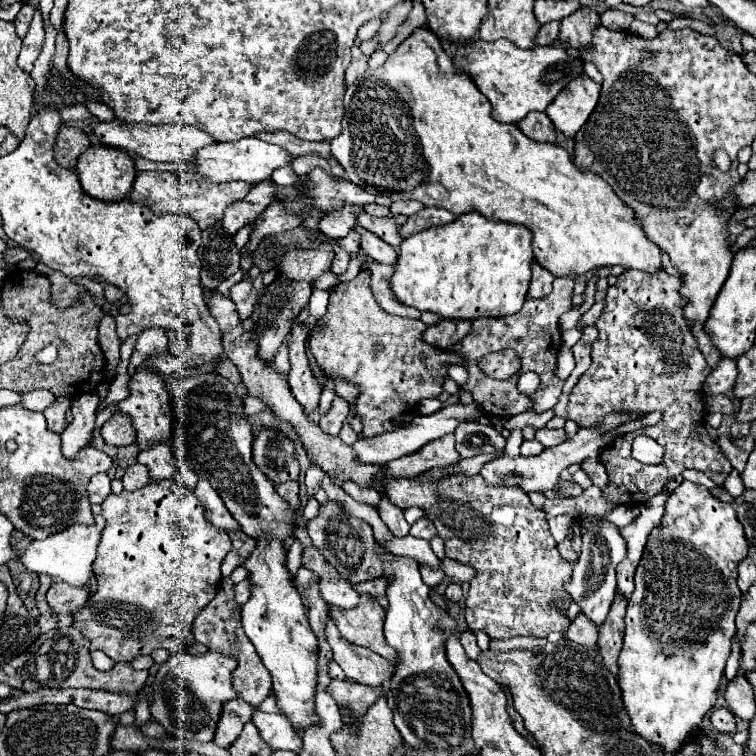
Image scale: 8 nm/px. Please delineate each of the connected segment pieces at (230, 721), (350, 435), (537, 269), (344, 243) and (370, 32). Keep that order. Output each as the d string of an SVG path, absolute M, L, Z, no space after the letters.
M232 700L230 704L226 704L226 708L222 710L218 728L216 728L216 736L214 736L214 744L220 748L230 748L234 744L234 740L240 736L242 726L246 722L250 722L254 714L252 704L248 704L246 700Z
M350 416L343 423L342 429L339 433L339 438L346 445L352 446L358 440L358 436L351 428L349 422L350 422Z
M536 260L532 262L532 282L530 282L530 290L528 296L530 298L544 298L552 292L552 280L554 276L550 272L546 272L540 264L536 264Z
M352 228L348 236L344 236L344 238L338 240L338 244L340 244L340 248L346 250L348 254L356 254L358 248L360 248L360 234L356 234L356 231Z
M372 18L372 20L368 20L366 24L360 26L358 38L360 38L360 40L370 40L370 38L376 34L376 30L378 30L378 18Z

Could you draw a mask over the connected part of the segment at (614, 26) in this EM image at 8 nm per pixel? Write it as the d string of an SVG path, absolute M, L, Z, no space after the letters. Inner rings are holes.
M606 10L602 14L602 26L606 26L608 30L628 30L630 24L632 24L634 16L632 14L626 14L626 12L618 12L618 10Z

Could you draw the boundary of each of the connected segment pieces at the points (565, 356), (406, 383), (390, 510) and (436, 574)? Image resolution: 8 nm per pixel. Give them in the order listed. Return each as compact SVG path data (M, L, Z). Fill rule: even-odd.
M562 346L562 350L558 352L558 368L556 368L556 372L558 372L558 376L560 376L562 380L566 380L572 370L574 370L572 350L566 348L566 346Z
M362 268L354 280L342 282L328 292L328 312L310 332L310 352L328 378L342 376L360 388L356 416L364 422L362 434L388 432L398 426L394 422L398 416L412 410L420 400L436 398L442 392L446 366L458 364L460 358L426 344L420 336L426 324L420 320L382 312L370 292L368 268Z
M382 500L380 508L378 508L378 514L380 514L380 518L384 520L384 524L390 528L390 532L395 537L402 538L408 536L410 524L406 524L404 512L400 508L394 508L394 504L386 504L386 500Z
M420 566L420 574L423 582L429 587L433 588L440 584L445 574L442 570L430 568L430 566Z

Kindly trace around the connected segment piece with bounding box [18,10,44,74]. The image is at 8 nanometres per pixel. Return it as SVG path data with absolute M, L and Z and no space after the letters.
M36 10L34 14L34 20L30 24L30 32L26 34L24 38L24 48L18 56L18 66L24 70L24 72L32 72L34 68L34 62L36 58L40 56L40 50L42 50L42 44L44 44L44 24L42 24L42 16L40 12Z

